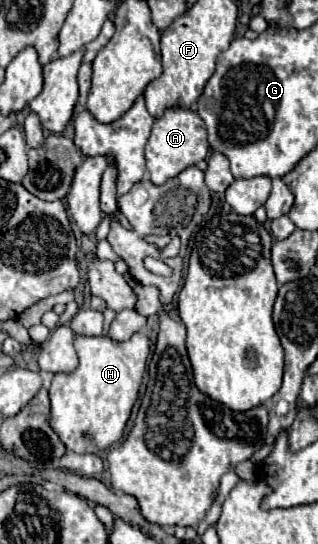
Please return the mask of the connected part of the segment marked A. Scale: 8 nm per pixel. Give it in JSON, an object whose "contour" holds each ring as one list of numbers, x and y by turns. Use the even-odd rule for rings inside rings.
{"contour":[[181,107,165,111,161,119,153,123,149,141,145,145,145,159,147,159,147,173,153,185,163,185,167,179,177,177,183,169,203,161,209,153,209,143,205,135,205,125,195,111,185,111]]}

